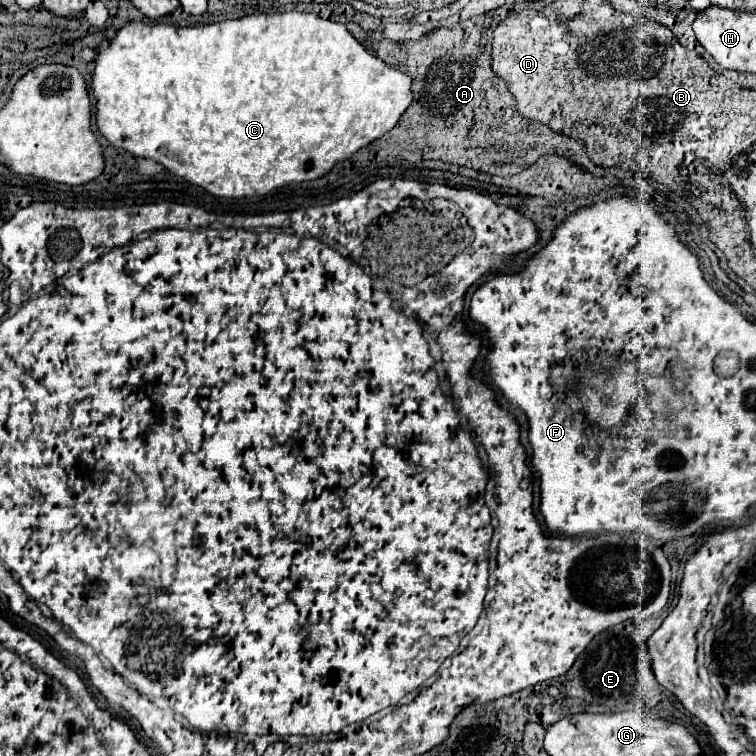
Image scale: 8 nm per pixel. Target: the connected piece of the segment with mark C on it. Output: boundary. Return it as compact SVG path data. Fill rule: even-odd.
M284 12L284 14L272 14L272 16L264 16L264 14L252 14L252 16L244 16L244 18L238 18L238 20L224 20L224 22L218 22L218 24L204 24L204 26L186 26L186 28L176 28L176 26L170 26L170 24L144 24L144 22L130 22L126 24L122 30L118 30L116 38L108 44L106 50L98 50L98 58L96 58L96 72L94 72L94 96L98 100L96 104L96 124L98 124L98 130L100 134L114 146L114 148L122 148L122 150L128 150L130 154L134 156L140 156L140 158L152 158L156 162L160 162L164 168L168 168L172 174L212 192L214 196L224 196L224 198L244 198L244 196L262 196L262 194L268 194L270 190L274 188L280 188L280 186L286 186L286 184L296 184L296 182L308 182L308 180L316 180L316 178L322 178L326 176L338 162L344 162L348 160L356 148L364 148L368 146L372 140L378 140L382 138L386 132L390 132L400 116L406 112L406 108L412 104L414 100L414 94L412 94L412 78L396 68L390 68L386 66L380 58L372 56L366 52L366 48L346 30L346 26L338 24L338 22L330 22L330 20L324 20L316 14L304 14L304 12Z

